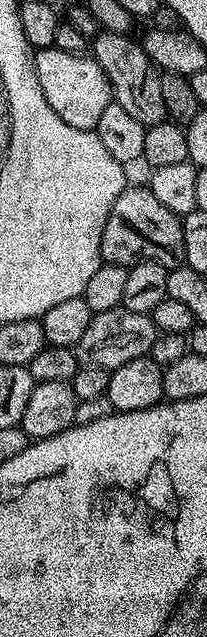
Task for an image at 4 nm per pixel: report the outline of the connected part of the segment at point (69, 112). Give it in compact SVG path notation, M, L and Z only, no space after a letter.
M41 48L35 52L35 69L37 70L37 82L41 82L41 94L45 94L45 102L53 106L53 114L57 114L61 122L69 122L69 126L86 132L98 129L101 114L105 106L113 103L113 97L109 78L105 78L101 66L95 59L90 55L65 54L56 48Z

